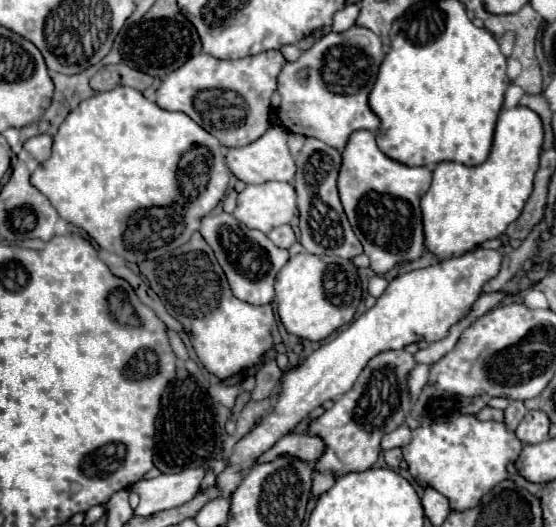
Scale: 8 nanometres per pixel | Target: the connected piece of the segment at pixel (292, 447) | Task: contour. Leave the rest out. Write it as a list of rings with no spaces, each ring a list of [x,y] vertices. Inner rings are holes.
[[[292,433],[292,435],[284,435],[270,451],[266,451],[258,459],[258,463],[272,461],[282,453],[294,455],[294,457],[298,457],[302,461],[318,461],[320,455],[324,453],[324,449],[326,449],[326,445],[324,445],[322,437],[308,435],[308,433]]]

